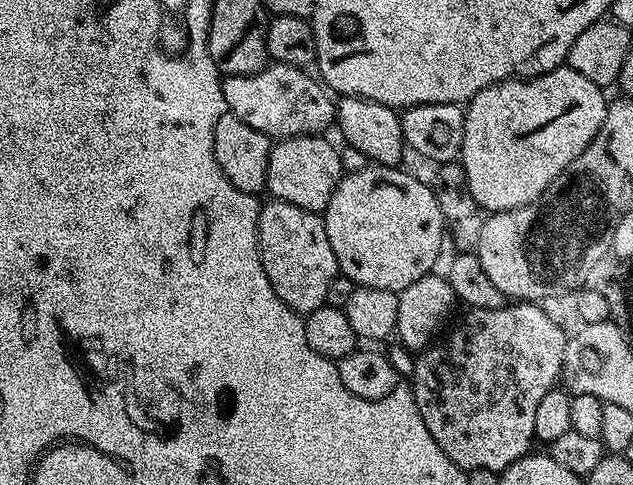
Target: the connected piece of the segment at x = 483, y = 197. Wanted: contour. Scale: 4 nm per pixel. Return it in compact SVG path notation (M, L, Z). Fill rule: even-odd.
M562 65L546 75L514 77L493 83L469 100L464 108L465 132L459 162L467 173L467 185L478 208L485 213L506 211L538 199L551 181L555 181L555 177L559 177L559 173L563 173L563 169L567 169L567 165L587 149L595 133L599 133L605 120L605 95L606 92L587 81L583 73Z

